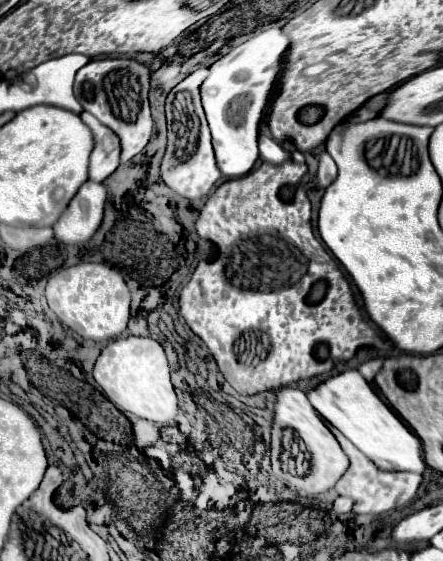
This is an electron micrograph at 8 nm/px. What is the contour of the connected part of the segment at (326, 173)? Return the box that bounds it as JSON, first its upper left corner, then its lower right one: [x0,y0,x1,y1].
[317,150,337,188]

